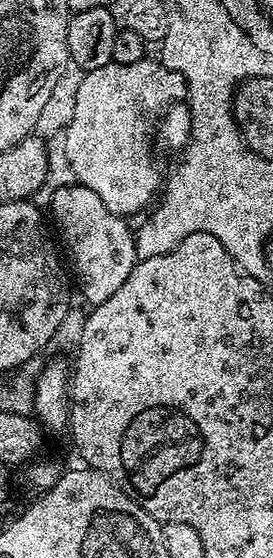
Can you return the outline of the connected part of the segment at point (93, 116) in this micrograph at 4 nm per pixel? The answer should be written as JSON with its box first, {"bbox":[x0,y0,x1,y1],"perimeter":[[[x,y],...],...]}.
{"bbox":[63,57,185,217],"perimeter":[[[146,57],[131,65],[111,62],[99,69],[86,71],[76,94],[74,119],[65,127],[63,136],[67,160],[74,170],[76,182],[99,196],[99,201],[103,201],[113,215],[130,217],[136,211],[144,212],[154,202],[163,183],[163,175],[161,179],[157,163],[153,160],[159,120],[172,105],[185,98],[185,78],[177,71],[167,70],[156,58]]]}

